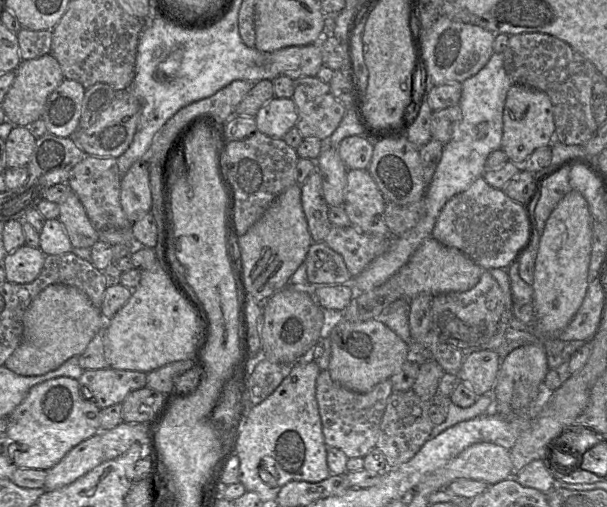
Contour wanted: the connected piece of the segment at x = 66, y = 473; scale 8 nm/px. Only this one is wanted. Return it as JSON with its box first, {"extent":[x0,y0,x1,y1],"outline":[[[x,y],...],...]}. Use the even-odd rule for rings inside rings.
{"extent":[44,432,104,491],"outline":[[[98,432],[72,448],[59,463],[47,470],[44,489],[53,491],[69,485],[104,461],[101,434]]]}

